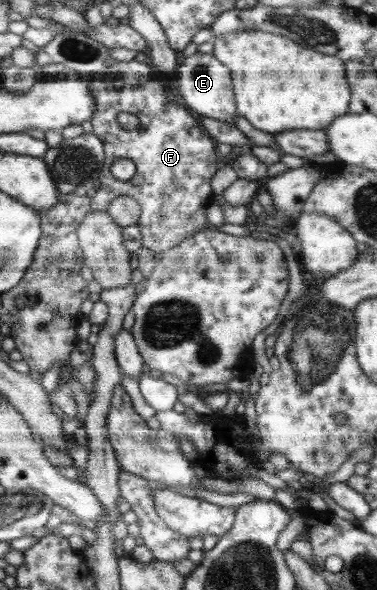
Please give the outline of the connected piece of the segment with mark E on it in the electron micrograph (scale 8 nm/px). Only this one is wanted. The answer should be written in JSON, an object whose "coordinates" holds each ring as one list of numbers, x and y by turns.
{"coordinates":[[196,52,188,57,183,57,183,63,176,67,178,75,178,98,195,115,210,117,213,120,227,122,235,125,238,115,232,90,231,72,213,54]]}

